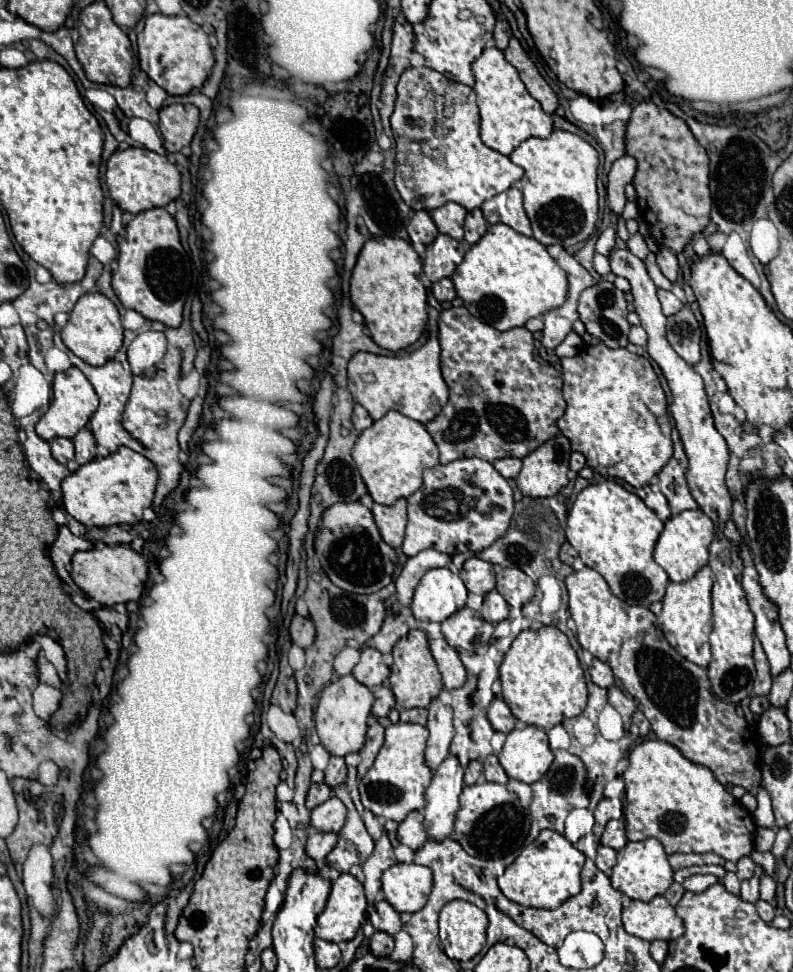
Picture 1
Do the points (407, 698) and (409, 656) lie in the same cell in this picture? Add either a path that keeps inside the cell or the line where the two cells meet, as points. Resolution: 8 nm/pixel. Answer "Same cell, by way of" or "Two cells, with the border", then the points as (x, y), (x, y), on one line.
Same cell, by way of (407, 677)

